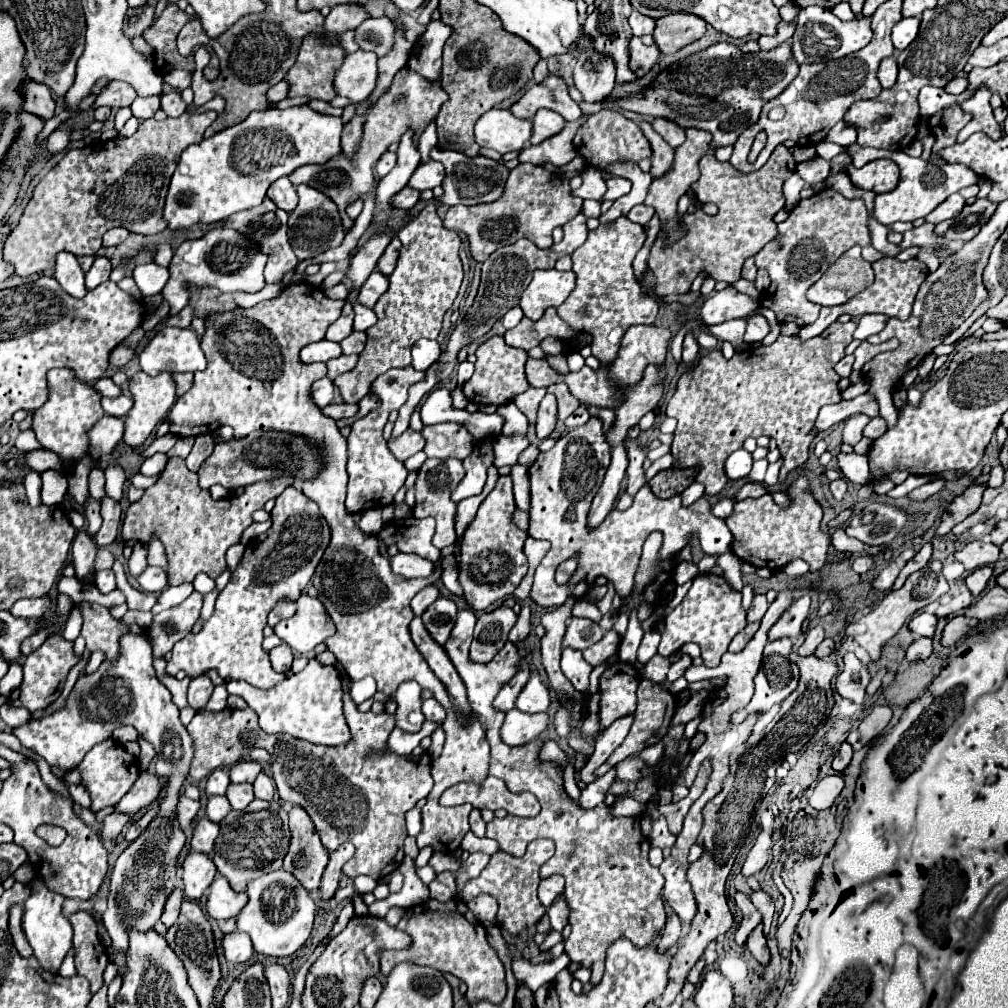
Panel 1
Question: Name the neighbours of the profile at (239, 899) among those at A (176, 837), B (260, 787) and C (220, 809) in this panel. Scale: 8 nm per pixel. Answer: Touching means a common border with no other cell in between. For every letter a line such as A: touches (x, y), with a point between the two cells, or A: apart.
A: apart
B: apart
C: apart

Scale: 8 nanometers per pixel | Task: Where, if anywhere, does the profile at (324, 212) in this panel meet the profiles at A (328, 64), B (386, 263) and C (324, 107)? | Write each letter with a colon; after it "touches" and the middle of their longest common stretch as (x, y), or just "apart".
A: apart
B: apart
C: apart

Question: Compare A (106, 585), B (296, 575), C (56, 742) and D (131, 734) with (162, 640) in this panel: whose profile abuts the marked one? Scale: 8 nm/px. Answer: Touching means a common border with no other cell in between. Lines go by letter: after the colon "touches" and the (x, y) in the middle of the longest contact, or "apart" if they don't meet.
A: apart
B: touches (179, 640)
C: touches (150, 641)
D: apart

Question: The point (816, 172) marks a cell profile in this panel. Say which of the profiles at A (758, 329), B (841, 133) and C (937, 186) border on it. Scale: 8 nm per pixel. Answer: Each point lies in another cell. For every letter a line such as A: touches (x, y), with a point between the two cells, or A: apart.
A: apart
B: apart
C: touches (823, 158)

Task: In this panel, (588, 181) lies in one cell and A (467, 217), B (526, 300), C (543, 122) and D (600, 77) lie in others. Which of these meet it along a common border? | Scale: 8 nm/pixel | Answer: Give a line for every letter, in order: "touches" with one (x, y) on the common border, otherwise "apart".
A: touches (573, 195)
B: apart
C: apart
D: apart

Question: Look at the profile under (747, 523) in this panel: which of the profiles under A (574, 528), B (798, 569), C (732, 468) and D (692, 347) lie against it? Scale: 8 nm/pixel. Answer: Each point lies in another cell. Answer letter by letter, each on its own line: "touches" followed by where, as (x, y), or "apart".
A: touches (731, 534)
B: touches (796, 558)
C: apart
D: apart

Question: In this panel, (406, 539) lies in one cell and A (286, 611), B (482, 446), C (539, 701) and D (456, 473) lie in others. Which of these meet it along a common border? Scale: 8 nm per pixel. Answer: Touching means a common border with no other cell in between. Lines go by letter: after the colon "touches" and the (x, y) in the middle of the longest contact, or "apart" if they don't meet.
A: apart
B: apart
C: apart
D: touches (434, 529)

